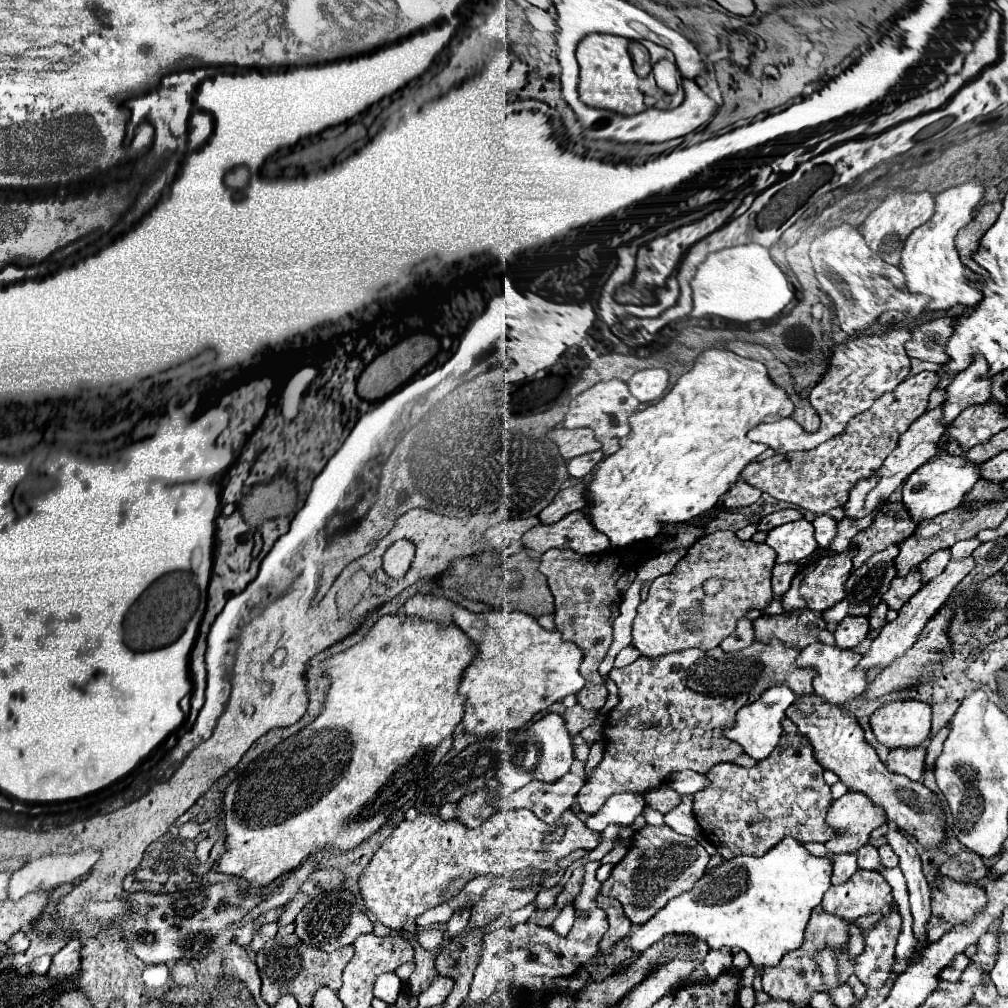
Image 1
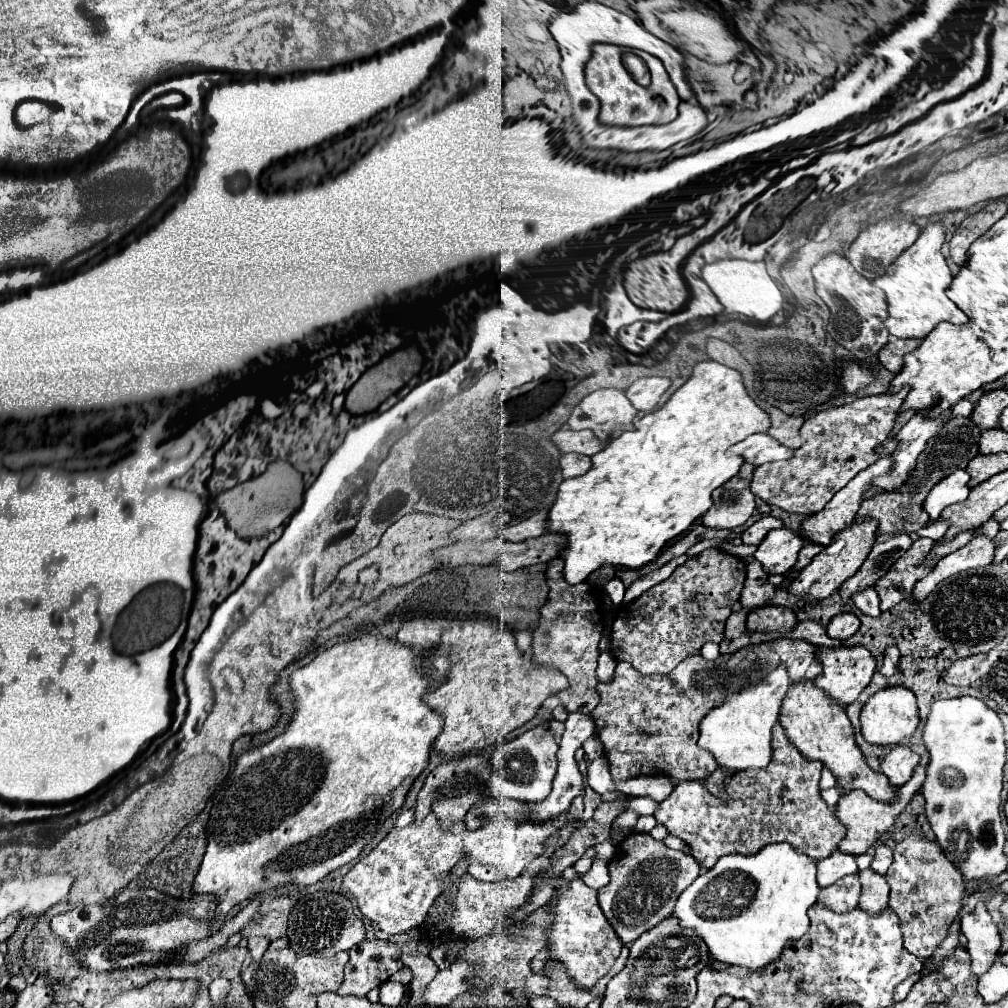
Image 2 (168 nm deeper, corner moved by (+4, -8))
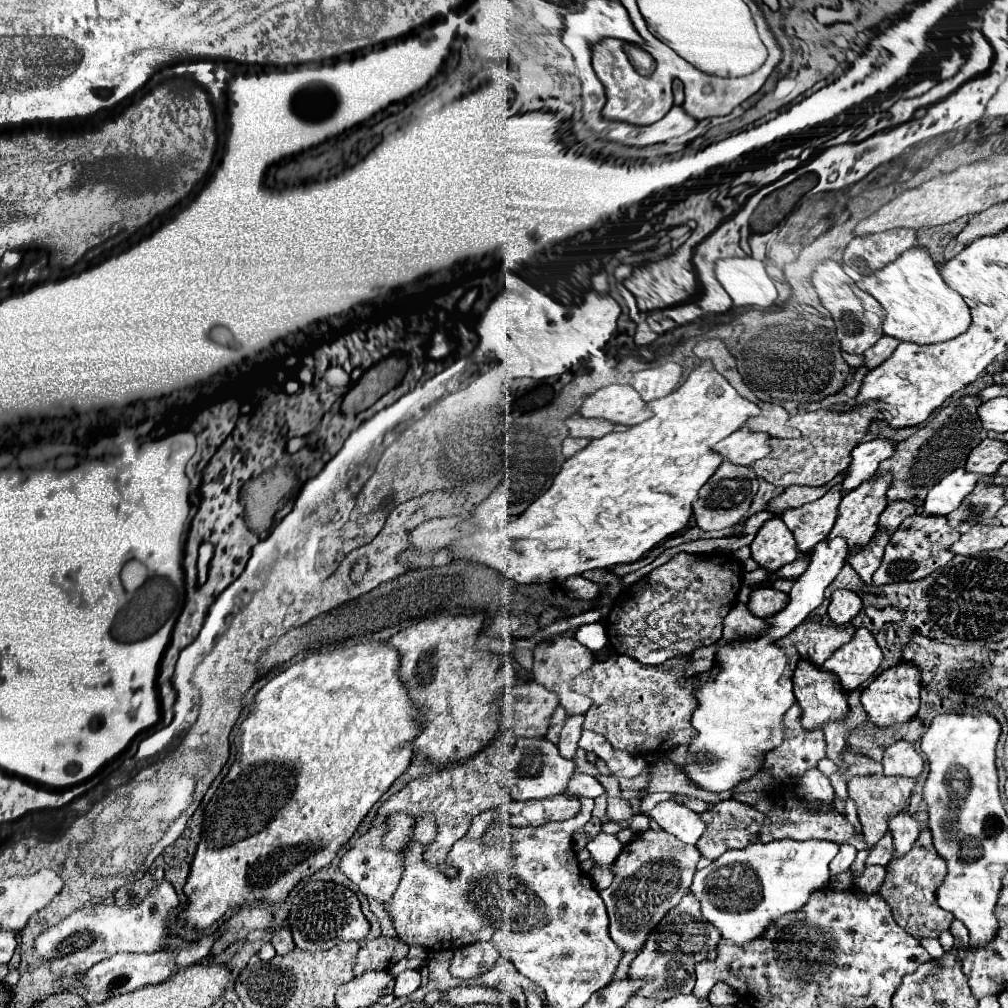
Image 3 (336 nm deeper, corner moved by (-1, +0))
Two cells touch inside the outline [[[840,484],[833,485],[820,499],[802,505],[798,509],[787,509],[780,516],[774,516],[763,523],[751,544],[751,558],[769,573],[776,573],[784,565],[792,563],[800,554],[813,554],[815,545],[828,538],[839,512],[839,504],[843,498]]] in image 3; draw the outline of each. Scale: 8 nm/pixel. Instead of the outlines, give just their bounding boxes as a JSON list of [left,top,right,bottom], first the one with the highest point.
[[781,484,843,554],[751,516,798,573]]

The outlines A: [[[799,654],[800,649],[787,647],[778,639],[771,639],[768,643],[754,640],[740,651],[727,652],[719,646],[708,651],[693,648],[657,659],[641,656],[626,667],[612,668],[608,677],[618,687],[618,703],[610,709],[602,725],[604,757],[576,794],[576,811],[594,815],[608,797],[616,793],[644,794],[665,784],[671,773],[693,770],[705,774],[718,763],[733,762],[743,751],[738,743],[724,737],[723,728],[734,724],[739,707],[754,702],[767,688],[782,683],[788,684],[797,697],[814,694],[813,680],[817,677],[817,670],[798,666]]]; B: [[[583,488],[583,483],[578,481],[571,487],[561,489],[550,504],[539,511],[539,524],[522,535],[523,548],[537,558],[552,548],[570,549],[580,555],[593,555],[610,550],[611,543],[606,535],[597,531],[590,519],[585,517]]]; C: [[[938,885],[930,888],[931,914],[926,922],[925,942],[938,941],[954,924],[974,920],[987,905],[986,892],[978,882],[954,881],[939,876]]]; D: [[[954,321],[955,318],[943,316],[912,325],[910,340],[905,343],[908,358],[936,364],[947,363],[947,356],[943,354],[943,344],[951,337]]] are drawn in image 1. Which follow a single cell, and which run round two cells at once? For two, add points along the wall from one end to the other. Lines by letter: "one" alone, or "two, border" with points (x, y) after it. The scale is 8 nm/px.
A: one
B: two, border (583, 509), (570, 512), (549, 524), (539, 524)
C: one
D: one

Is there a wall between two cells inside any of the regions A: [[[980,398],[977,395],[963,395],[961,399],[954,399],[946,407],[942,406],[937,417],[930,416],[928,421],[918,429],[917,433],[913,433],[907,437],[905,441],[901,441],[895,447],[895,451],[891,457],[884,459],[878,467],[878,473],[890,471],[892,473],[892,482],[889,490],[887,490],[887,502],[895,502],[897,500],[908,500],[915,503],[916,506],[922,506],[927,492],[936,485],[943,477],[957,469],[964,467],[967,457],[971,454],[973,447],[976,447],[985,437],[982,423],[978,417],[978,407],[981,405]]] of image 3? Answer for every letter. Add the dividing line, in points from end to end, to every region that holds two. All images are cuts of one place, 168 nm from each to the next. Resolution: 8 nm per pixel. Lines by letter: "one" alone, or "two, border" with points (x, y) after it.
A: one

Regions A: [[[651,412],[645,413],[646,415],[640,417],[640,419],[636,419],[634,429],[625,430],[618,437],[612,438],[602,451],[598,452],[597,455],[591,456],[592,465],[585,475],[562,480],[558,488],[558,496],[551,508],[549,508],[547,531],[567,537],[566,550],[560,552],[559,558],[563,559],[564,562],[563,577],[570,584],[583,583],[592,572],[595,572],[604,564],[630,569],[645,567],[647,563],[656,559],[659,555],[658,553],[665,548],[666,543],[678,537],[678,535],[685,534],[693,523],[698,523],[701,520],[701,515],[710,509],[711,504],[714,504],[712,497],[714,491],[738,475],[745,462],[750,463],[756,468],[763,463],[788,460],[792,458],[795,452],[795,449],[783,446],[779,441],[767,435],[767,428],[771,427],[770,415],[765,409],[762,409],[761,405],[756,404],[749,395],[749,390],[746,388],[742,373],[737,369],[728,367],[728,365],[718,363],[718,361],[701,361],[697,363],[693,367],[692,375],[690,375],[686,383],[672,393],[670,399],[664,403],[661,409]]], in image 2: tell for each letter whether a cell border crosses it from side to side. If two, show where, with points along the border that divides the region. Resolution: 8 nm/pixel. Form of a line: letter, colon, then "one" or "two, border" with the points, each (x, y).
A: two, border (766, 432), (749, 434), (736, 442), (728, 450), (739, 455), (745, 461)

